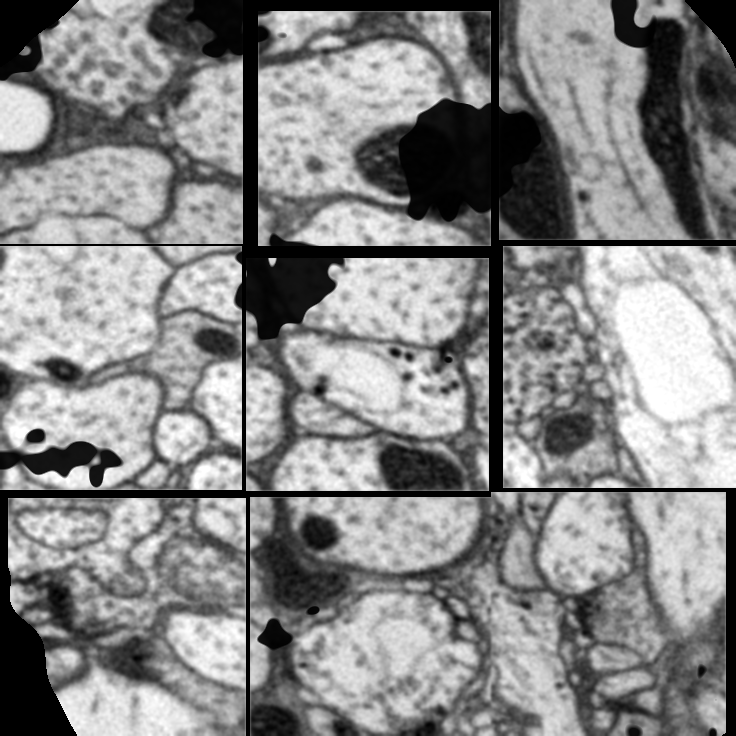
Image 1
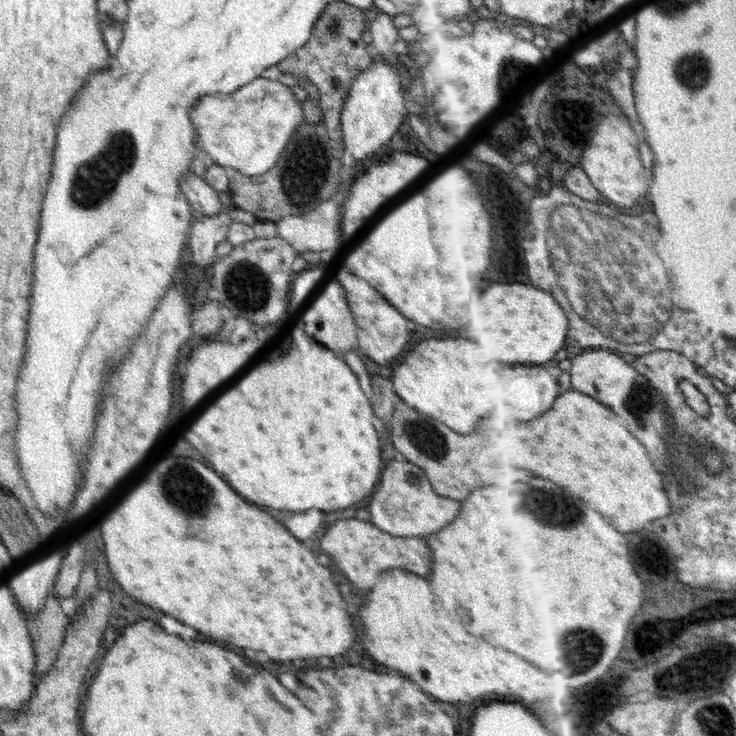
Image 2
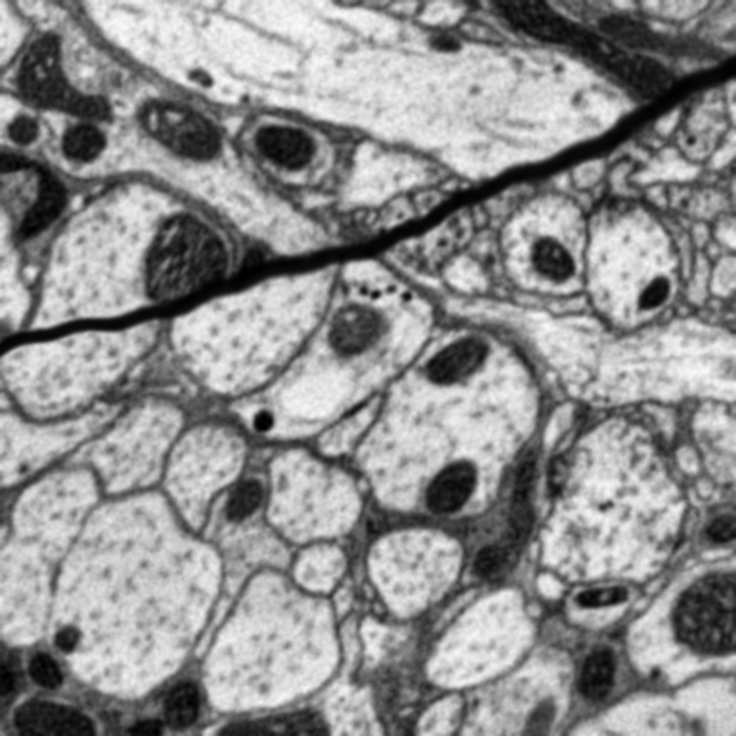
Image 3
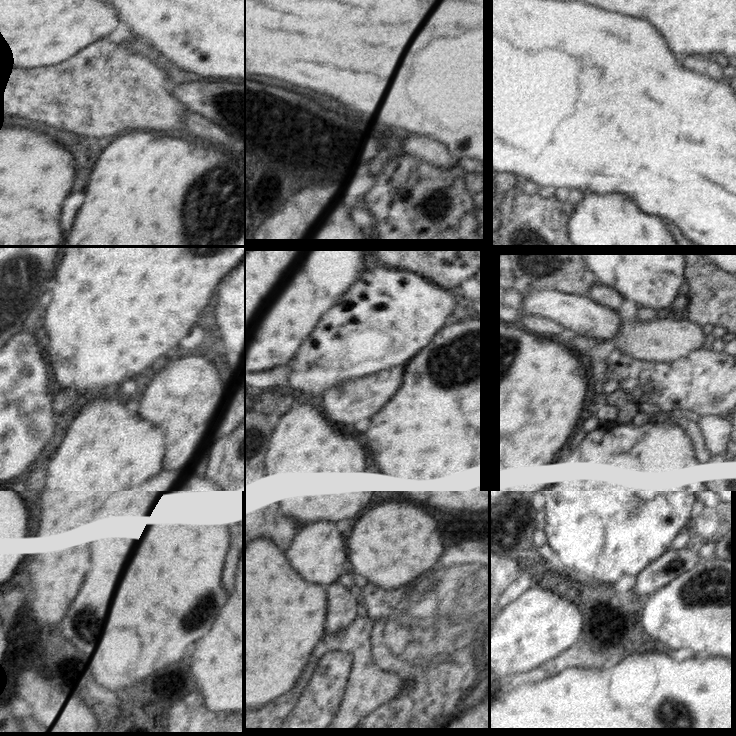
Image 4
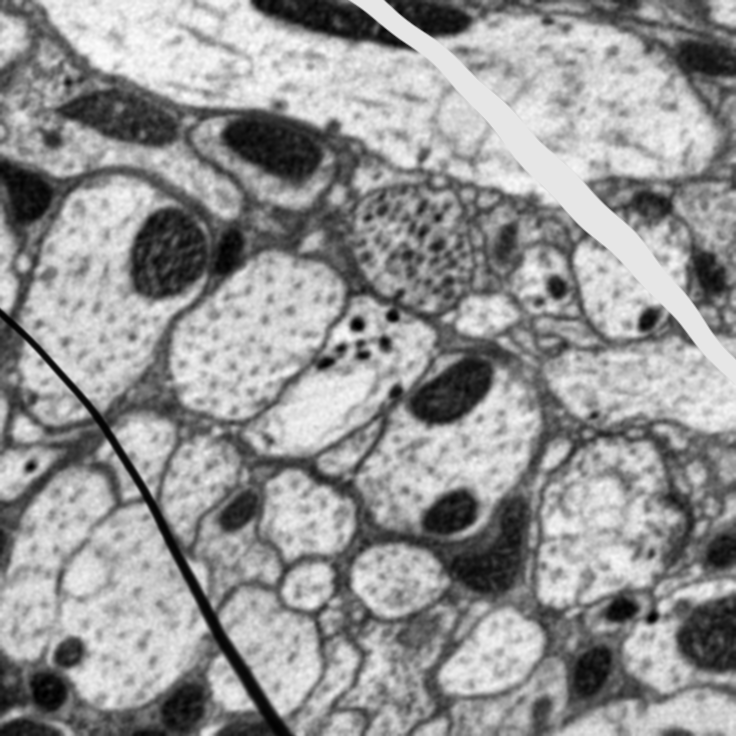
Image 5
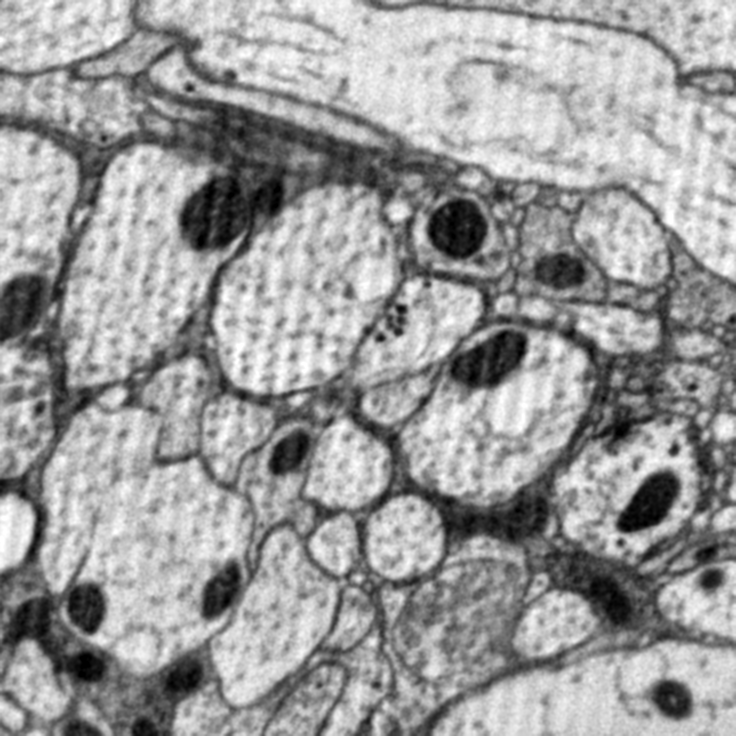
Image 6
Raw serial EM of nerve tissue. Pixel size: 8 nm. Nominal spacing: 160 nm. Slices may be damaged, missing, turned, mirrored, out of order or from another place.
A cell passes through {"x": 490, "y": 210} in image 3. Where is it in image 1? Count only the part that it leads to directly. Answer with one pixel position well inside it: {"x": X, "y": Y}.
{"x": 577, "y": 442}

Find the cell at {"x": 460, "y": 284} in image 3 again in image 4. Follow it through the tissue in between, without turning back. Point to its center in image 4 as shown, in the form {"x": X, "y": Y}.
{"x": 576, "y": 313}

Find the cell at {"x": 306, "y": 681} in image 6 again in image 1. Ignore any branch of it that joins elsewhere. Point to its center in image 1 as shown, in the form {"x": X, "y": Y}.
{"x": 58, "y": 529}

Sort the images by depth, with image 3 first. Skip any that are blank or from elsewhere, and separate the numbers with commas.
3, 5, 1, 4, 6, 2

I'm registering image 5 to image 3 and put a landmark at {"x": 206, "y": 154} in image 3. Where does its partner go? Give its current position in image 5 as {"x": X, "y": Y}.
{"x": 182, "y": 154}

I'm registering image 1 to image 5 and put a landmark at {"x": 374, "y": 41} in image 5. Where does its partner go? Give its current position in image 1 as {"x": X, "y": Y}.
{"x": 669, "y": 198}

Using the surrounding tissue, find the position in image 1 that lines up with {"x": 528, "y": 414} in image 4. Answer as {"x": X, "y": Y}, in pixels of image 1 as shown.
{"x": 416, "y": 533}

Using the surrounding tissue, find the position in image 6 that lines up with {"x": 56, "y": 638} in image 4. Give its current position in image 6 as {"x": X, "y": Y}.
{"x": 53, "y": 634}

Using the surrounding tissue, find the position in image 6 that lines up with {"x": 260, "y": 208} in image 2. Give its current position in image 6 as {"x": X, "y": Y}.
{"x": 540, "y": 237}

